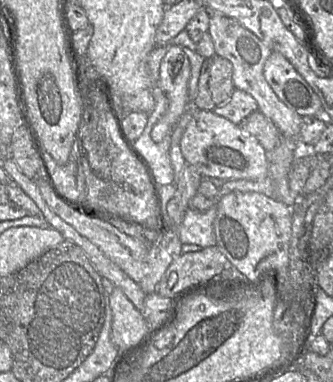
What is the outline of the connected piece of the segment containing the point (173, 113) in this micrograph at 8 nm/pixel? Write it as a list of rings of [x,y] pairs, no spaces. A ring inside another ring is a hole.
[[[171,45],[164,56],[160,69],[158,85],[164,91],[168,99],[168,108],[151,131],[151,138],[154,142],[160,143],[166,136],[171,136],[173,128],[184,113],[188,99],[188,80],[190,77],[190,62],[182,48],[178,45]]]

